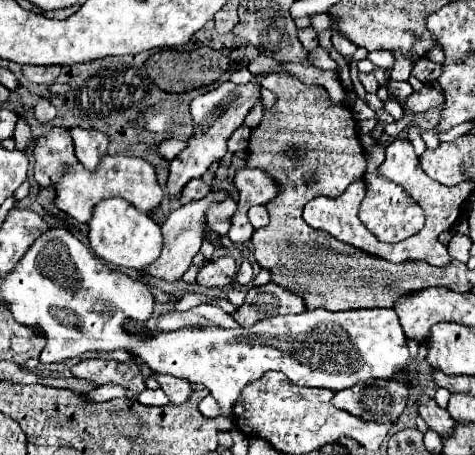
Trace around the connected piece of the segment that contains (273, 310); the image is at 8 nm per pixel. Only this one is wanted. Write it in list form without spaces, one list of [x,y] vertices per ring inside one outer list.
[[[269,281],[263,287],[253,286],[248,289],[245,303],[237,309],[233,317],[243,327],[251,327],[253,323],[269,317],[277,317],[285,313],[303,313],[303,311],[305,311],[305,303],[297,293]]]

